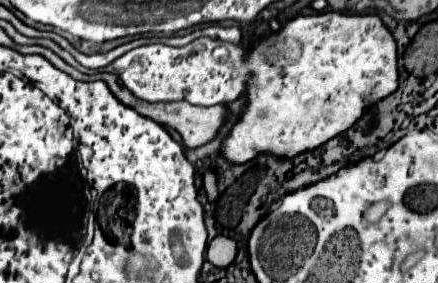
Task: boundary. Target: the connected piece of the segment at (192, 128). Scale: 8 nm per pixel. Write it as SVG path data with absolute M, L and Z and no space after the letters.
M130 92L130 102L122 102L122 104L134 108L144 118L150 118L162 126L174 128L182 136L186 148L198 148L210 142L226 118L224 106L200 108L186 102L150 104L150 102L138 100L132 92Z

